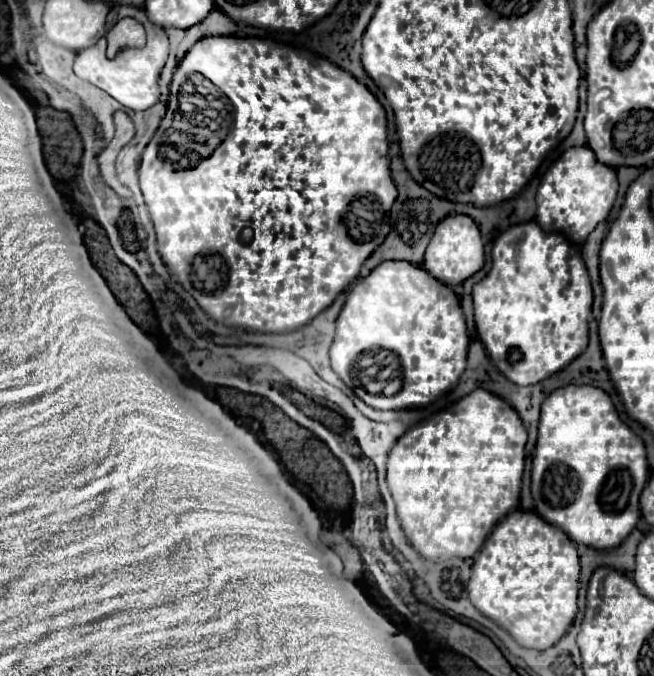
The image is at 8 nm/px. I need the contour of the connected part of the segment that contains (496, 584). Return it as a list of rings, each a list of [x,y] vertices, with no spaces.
[[[514,511],[506,515],[490,533],[478,555],[474,555],[472,577],[470,577],[470,601],[474,607],[490,617],[498,627],[506,629],[518,645],[526,649],[544,651],[558,643],[558,639],[566,633],[572,625],[576,611],[578,611],[578,577],[580,577],[580,563],[574,543],[568,535],[546,523],[534,511]]]

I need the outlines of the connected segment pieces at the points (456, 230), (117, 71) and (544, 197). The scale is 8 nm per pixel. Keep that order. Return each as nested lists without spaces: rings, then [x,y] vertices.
[[[448,215],[446,219],[442,219],[426,249],[422,267],[440,283],[454,287],[466,281],[476,271],[480,271],[482,265],[484,265],[484,243],[478,225],[468,215]]]
[[[130,5],[112,7],[112,11],[108,15],[108,27],[112,27],[118,21],[118,17],[132,17],[138,23],[142,23],[146,29],[146,35],[148,35],[148,43],[142,49],[126,49],[126,51],[120,51],[116,55],[116,59],[108,59],[106,57],[106,41],[100,39],[94,47],[88,47],[86,51],[80,51],[76,55],[74,73],[80,79],[84,79],[84,81],[100,87],[102,91],[106,91],[120,105],[124,105],[132,111],[146,111],[160,97],[158,77],[160,77],[160,71],[168,59],[168,37],[166,37],[166,31],[162,27],[154,27],[154,23],[150,23],[146,19],[144,9],[140,9],[140,7],[130,7]]]
[[[570,147],[562,153],[562,157],[548,169],[544,175],[538,193],[536,193],[536,223],[550,233],[562,233],[572,243],[580,245],[594,231],[598,223],[602,223],[618,193],[618,179],[612,167],[598,163],[594,151],[590,147]]]

